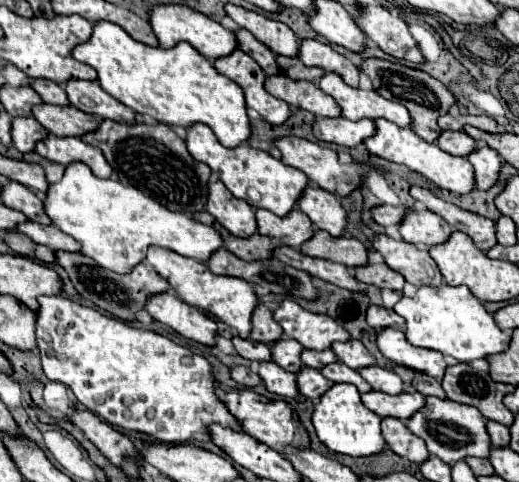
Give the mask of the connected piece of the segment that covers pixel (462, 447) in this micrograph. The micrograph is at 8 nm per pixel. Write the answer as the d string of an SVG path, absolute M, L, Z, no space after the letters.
M428 396L424 408L420 408L414 416L406 420L406 428L412 434L420 436L426 442L428 452L432 456L438 456L446 464L454 464L466 456L488 458L490 438L488 438L488 432L484 430L484 416L474 406Z

